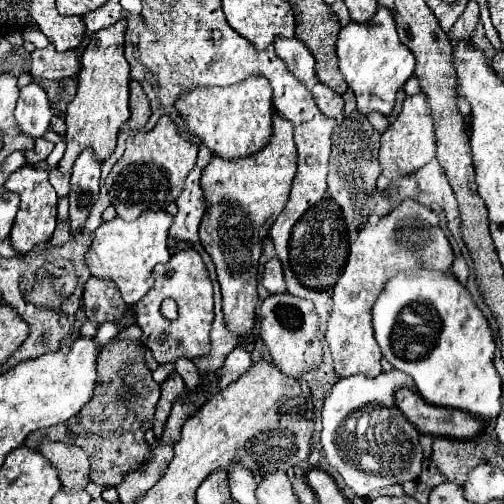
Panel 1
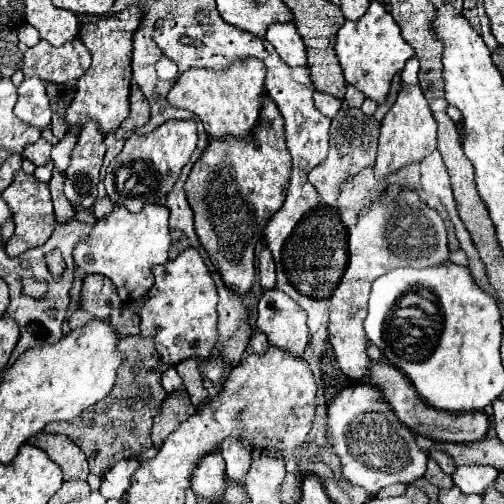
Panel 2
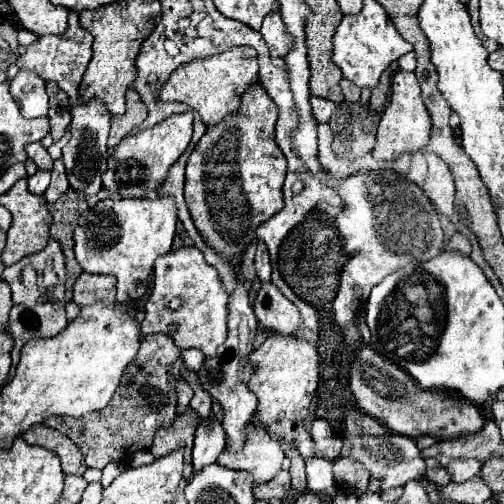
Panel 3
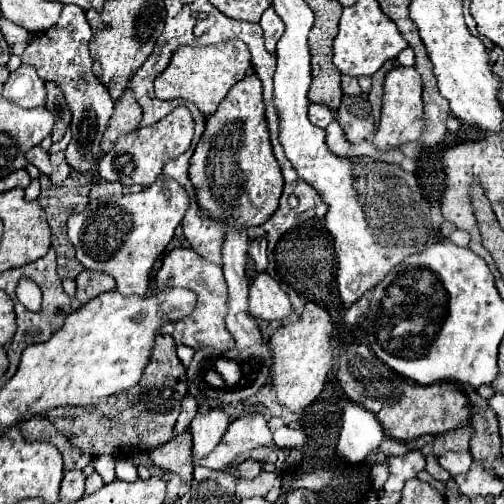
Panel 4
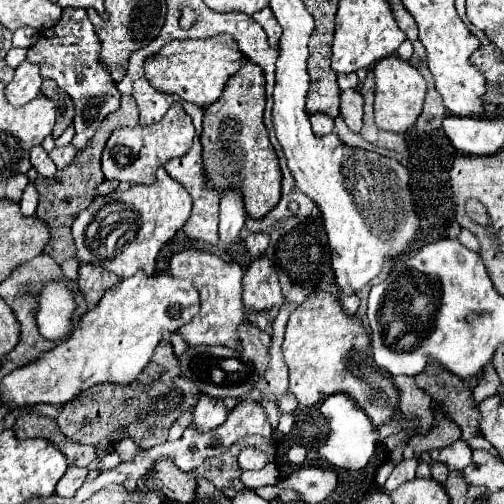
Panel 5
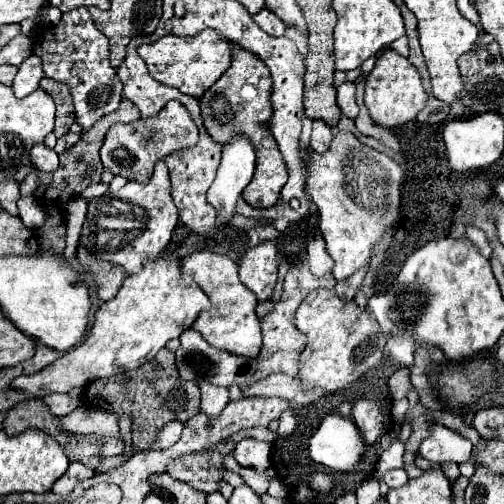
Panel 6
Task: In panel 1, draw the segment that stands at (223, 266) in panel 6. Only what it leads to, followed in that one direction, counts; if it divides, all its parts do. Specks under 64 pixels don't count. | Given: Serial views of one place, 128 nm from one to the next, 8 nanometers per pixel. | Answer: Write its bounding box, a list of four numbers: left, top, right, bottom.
[134,248,214,362]

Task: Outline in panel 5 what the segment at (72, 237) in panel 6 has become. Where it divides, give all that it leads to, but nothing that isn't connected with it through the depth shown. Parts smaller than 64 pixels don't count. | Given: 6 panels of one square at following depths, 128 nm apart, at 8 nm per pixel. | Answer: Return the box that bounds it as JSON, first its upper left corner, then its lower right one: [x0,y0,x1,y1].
[62,258,78,280]

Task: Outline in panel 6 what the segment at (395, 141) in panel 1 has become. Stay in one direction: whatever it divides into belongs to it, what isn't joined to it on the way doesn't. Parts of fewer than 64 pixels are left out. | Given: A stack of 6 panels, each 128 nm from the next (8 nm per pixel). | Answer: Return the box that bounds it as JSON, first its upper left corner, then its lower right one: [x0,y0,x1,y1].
[364,50,426,128]

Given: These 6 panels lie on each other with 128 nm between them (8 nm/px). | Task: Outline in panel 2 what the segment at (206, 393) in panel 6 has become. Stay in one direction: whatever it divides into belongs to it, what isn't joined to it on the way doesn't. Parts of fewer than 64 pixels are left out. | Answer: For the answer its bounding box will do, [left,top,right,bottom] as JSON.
[192,452,226,500]

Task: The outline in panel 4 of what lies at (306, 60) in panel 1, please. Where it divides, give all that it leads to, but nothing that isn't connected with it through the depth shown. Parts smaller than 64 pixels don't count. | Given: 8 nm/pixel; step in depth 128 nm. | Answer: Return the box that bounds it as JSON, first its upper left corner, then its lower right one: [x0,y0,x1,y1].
[260,6,284,54]

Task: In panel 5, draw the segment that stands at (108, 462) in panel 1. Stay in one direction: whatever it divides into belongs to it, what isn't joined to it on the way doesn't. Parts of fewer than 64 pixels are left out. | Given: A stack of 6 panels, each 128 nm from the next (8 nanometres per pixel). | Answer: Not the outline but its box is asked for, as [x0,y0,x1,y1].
[60,340,198,448]

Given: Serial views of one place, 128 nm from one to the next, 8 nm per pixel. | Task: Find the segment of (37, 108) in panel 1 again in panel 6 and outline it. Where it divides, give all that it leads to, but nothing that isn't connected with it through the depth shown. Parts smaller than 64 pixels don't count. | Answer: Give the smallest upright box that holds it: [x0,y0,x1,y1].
[12,56,44,98]

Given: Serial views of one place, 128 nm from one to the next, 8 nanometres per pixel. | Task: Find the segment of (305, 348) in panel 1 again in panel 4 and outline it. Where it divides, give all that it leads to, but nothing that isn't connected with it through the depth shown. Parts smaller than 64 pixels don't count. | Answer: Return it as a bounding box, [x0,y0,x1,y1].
[250,272,292,322]

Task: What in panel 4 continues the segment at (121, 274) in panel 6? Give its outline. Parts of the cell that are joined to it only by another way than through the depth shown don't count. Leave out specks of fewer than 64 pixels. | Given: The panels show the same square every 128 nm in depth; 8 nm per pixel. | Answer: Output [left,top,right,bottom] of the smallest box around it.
[76,270,116,304]

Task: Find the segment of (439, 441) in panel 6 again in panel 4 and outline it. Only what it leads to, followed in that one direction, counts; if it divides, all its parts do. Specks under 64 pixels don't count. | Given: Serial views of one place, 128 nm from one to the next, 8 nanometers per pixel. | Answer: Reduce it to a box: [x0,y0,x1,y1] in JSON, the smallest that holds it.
[440,452,474,476]

